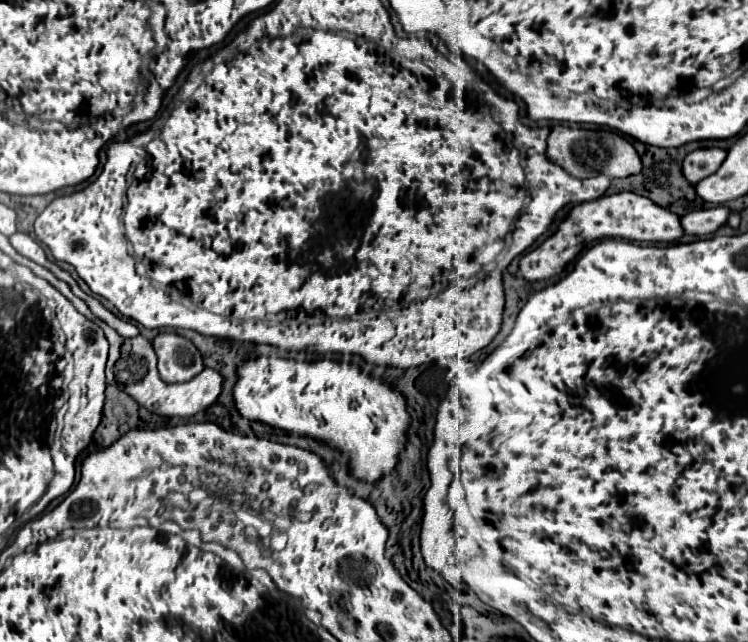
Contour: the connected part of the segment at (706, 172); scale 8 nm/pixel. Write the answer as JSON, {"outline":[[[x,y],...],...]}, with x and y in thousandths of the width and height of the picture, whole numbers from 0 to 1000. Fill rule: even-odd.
{"outline":[[[934,231],[934,234],[926,234],[913,249],[913,274],[924,287],[932,287],[940,277],[951,274],[964,259],[969,243],[972,243],[972,237],[964,234],[964,231]]]}

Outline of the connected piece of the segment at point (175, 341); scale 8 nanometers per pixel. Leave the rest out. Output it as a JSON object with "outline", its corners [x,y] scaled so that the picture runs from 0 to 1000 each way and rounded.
{"outline":[[[210,520],[205,526],[213,586],[221,595],[247,595],[271,576],[271,558],[261,536],[239,520]]]}

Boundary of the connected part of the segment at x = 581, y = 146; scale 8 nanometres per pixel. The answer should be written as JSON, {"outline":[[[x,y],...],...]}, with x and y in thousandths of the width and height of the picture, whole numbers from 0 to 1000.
{"outline":[[[742,196],[731,221],[734,252],[750,259],[766,277],[793,277],[809,271],[814,277],[836,277],[857,268],[857,246],[852,234],[828,209],[817,202],[782,202],[782,199],[758,199]]]}

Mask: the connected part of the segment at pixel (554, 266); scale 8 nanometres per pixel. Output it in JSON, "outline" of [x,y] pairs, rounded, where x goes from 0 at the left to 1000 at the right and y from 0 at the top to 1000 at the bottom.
{"outline":[[[846,299],[803,305],[793,315],[766,321],[755,336],[755,343],[747,346],[745,361],[737,364],[721,386],[697,402],[694,424],[707,439],[737,433],[753,424],[753,417],[782,386],[782,380],[801,371],[833,371],[846,377],[902,377],[910,364],[913,358],[908,336],[873,318],[862,305],[852,305]]]}

